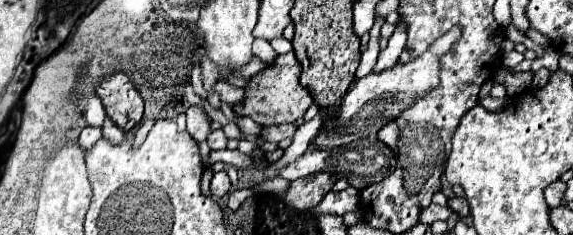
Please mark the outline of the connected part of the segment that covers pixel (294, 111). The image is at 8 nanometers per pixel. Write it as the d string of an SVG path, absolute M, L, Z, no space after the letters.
M285 53L279 55L263 73L251 77L247 81L247 99L243 105L235 107L237 115L249 115L253 117L257 123L259 121L273 121L273 123L259 123L261 127L273 127L273 125L281 125L275 121L287 121L293 123L297 119L301 119L305 115L305 111L309 109L309 105L313 103L309 91L305 87L301 87L299 83L299 73L301 73L301 65L295 57L295 53Z

